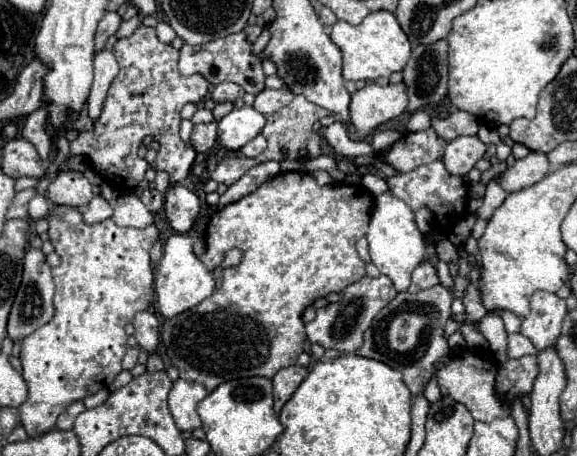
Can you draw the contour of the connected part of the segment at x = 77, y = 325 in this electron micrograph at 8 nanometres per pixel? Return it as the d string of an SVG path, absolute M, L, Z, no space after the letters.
M55 207L49 213L49 239L55 245L55 253L61 257L61 265L53 269L53 281L57 287L55 293L55 315L53 319L27 335L21 343L21 375L27 383L29 397L19 407L21 425L25 427L29 437L39 437L41 433L49 433L55 427L59 413L67 409L73 401L81 401L97 389L107 389L121 373L121 359L127 349L125 325L133 321L135 313L147 309L153 301L153 267L149 259L149 251L153 241L159 237L155 225L145 229L133 227L117 227L111 219L85 225L81 221L79 209L73 207Z

